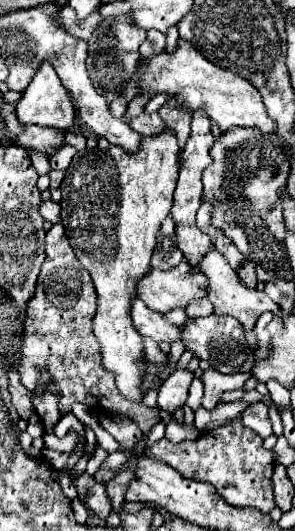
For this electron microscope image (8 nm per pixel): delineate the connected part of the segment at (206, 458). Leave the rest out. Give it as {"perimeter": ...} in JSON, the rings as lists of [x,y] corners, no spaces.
{"perimeter":[[[240,416],[230,424],[202,432],[194,442],[172,444],[170,440],[162,438],[152,446],[146,446],[144,454],[166,462],[184,478],[210,482],[216,492],[232,506],[252,506],[262,514],[268,514],[276,506],[270,480],[274,472],[274,456],[262,446],[262,438],[240,422]]]}

